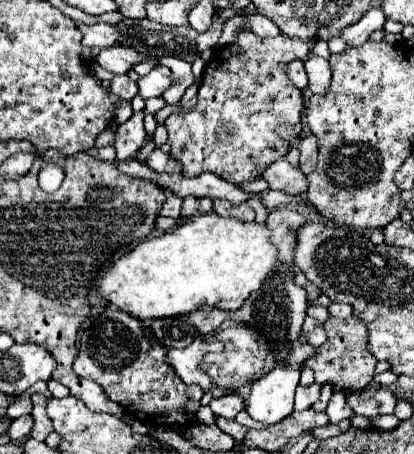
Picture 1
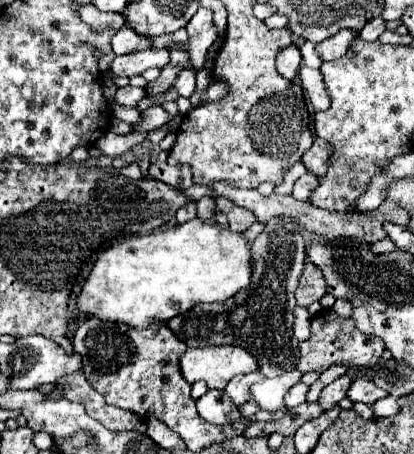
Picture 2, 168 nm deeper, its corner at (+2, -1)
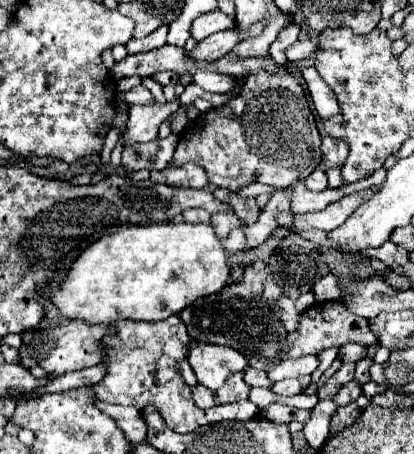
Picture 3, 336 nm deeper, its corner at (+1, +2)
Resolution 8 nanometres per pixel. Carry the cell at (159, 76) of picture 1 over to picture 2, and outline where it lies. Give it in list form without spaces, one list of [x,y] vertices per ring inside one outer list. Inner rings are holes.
[[[189,68],[189,70],[181,70],[177,80],[173,82],[173,90],[179,92],[179,96],[183,98],[191,98],[191,94],[195,92],[195,70]]]

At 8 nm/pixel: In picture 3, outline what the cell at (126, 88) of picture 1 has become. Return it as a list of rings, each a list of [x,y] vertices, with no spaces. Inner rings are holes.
[[[138,85],[138,87],[130,89],[130,91],[126,91],[124,99],[130,105],[150,105],[150,103],[154,103],[154,97],[150,95],[150,91],[144,85]]]

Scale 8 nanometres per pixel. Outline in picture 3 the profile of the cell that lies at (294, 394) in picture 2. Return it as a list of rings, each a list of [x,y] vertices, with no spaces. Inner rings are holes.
[[[286,379],[286,381],[278,381],[272,385],[272,391],[278,395],[298,395],[302,391],[300,383],[296,379]]]

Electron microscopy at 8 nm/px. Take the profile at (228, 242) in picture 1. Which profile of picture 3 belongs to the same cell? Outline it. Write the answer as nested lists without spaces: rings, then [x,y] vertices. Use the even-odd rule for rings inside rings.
[[[150,223],[102,235],[98,241],[94,241],[94,245],[88,245],[76,257],[74,265],[70,265],[70,273],[66,273],[58,291],[54,291],[48,299],[64,317],[82,319],[90,325],[110,325],[122,319],[162,321],[174,313],[180,313],[200,297],[220,293],[226,287],[228,275],[228,253],[224,251],[222,239],[218,239],[212,225]]]

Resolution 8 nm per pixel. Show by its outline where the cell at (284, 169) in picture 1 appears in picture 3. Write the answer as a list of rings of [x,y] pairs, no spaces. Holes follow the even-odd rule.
[[[316,169],[310,177],[306,177],[306,179],[304,179],[304,183],[306,183],[306,187],[308,187],[310,191],[324,191],[324,189],[328,187],[328,177],[326,177],[326,171]]]

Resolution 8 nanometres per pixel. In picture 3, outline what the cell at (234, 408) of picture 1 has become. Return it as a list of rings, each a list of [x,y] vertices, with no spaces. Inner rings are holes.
[[[246,369],[244,373],[244,381],[250,385],[250,387],[270,387],[270,379],[266,375],[266,371],[260,371],[260,369]]]

